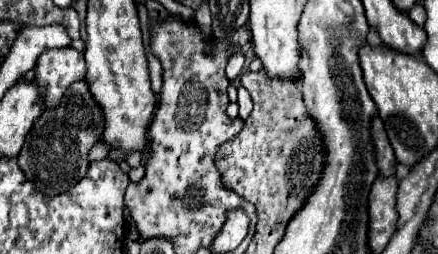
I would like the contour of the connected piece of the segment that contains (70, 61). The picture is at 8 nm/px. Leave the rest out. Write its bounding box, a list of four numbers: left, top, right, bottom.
[35,48,87,108]

